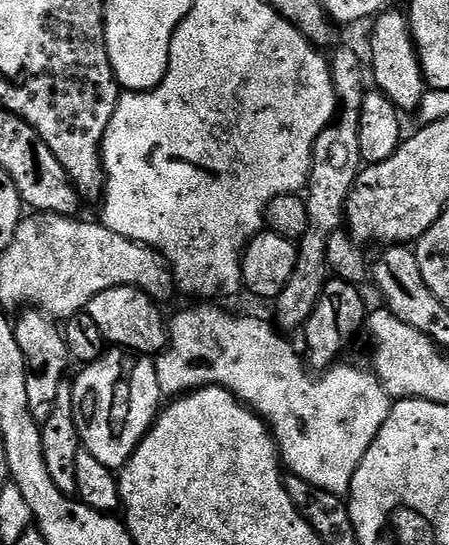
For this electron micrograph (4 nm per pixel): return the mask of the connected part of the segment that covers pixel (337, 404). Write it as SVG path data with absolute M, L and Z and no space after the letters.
M191 309L170 318L167 343L157 357L159 389L164 398L175 399L197 389L206 389L208 385L223 386L271 426L282 464L286 468L288 465L294 476L321 491L350 494L353 475L361 459L365 459L365 451L373 439L377 439L377 431L381 431L393 399L370 368L358 369L355 365L339 363L326 370L320 381L314 381L300 350L298 353L285 338L278 337L283 335L267 321L259 317L234 317L223 309Z

